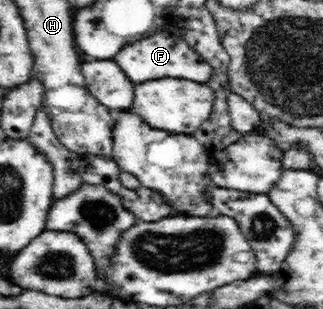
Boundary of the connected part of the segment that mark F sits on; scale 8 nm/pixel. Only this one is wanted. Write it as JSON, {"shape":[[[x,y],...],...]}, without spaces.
{"shape":[[[165,24],[151,36],[129,44],[127,48],[121,50],[121,56],[113,58],[113,61],[117,60],[116,63],[125,71],[125,75],[135,84],[157,80],[159,77],[185,77],[187,80],[203,84],[209,82],[213,76],[213,67],[209,61],[203,59],[187,44],[187,41],[183,40],[183,37],[173,34],[169,28],[171,26]]]}

